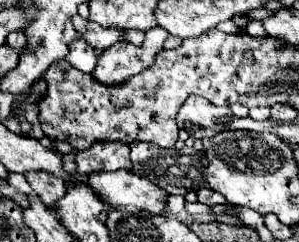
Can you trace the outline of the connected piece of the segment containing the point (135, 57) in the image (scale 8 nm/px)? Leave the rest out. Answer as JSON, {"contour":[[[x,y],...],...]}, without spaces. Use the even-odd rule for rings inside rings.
{"contour":[[[155,26],[145,33],[145,41],[136,48],[128,42],[116,42],[108,50],[98,56],[98,64],[92,76],[104,86],[124,84],[134,74],[140,74],[148,66],[152,66],[154,56],[162,50],[166,40],[166,32],[160,26]]]}

